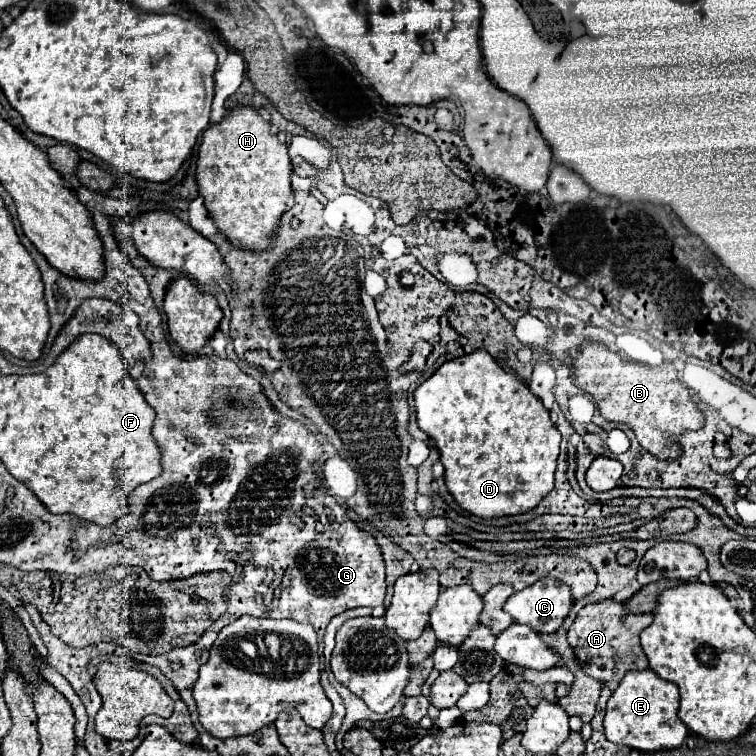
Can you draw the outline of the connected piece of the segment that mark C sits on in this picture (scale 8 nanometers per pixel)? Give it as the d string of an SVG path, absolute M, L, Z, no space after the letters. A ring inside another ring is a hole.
M541 579L535 585L529 585L529 589L513 593L503 609L515 623L533 627L543 635L555 633L563 625L571 603L571 591L565 583Z

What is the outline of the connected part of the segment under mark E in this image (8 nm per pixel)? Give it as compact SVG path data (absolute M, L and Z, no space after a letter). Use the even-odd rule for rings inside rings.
M629 671L619 683L617 691L609 697L605 709L605 737L613 743L627 745L639 751L661 751L679 747L689 729L677 715L679 709L679 687L661 679L655 671Z

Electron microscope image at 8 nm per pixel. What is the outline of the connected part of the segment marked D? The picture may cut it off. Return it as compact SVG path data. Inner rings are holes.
M485 349L443 363L413 391L413 397L417 423L437 443L445 467L445 485L461 509L485 519L527 513L553 489L561 433L529 387L517 375L505 373Z

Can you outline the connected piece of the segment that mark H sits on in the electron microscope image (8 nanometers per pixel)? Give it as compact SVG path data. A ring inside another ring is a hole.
M249 105L235 107L221 123L209 127L203 133L203 141L199 147L199 161L197 161L199 195L205 199L209 217L217 225L219 233L229 243L245 251L265 253L271 249L273 239L277 237L281 215L287 211L287 199L291 195L289 175L291 175L291 157L287 153L287 145L277 141L275 133L271 131L271 123L265 121Z

